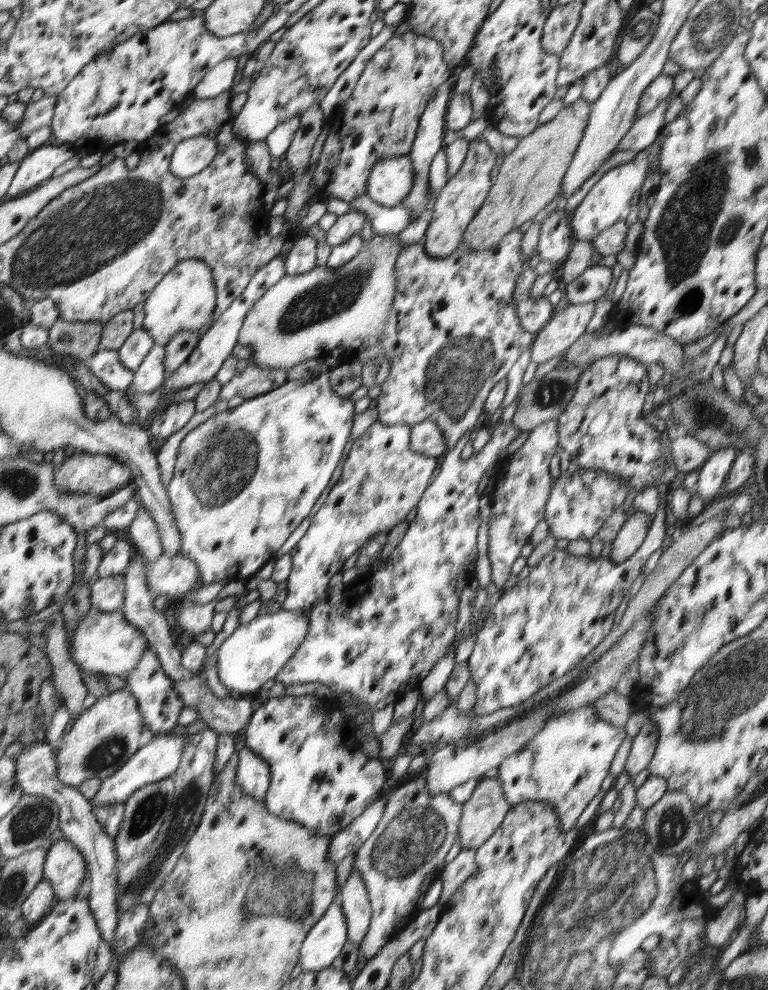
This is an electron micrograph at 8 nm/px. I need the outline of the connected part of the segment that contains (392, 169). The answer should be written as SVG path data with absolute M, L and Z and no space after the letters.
M409 155L382 159L371 170L365 184L365 193L375 203L392 208L400 205L401 200L409 195L414 178L415 172Z

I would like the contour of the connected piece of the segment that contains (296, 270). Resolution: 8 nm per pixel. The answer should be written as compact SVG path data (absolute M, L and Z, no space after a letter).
M300 236L293 240L284 263L285 275L295 276L312 271L316 262L318 241L313 236Z

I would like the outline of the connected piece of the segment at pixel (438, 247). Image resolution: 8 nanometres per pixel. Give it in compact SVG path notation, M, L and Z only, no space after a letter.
M472 139L469 143L468 152L460 170L446 181L444 188L433 199L433 213L422 243L426 254L431 258L446 258L459 248L468 223L484 204L484 199L493 185L490 181L490 172L498 161L498 155L492 151L486 141Z

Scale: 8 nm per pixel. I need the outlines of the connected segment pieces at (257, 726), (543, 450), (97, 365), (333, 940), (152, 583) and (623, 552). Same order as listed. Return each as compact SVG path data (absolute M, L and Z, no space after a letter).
M318 695L268 697L256 711L243 731L246 745L256 757L269 766L270 785L263 804L268 812L312 829L316 835L335 835L358 818L370 804L378 800L380 790L386 783L386 769L379 758L352 758L352 750L344 750L347 719L338 708L322 710L322 698Z
M552 419L533 428L522 447L498 462L496 481L489 494L492 501L488 520L488 558L492 584L499 590L511 575L512 564L521 556L522 546L529 542L539 520L544 518L545 506L553 489L549 464L556 452L559 452L559 428L557 419Z
M100 349L86 360L86 365L100 382L112 391L126 391L133 382L133 370L126 368L117 350Z
M339 902L332 903L310 929L299 950L302 972L321 971L337 958L348 941L347 922Z
M164 552L157 560L146 560L145 573L153 598L168 595L173 600L181 599L186 592L191 592L199 578L198 567L191 558L170 556Z
M636 511L627 519L613 540L609 559L616 564L628 560L644 542L652 522L653 516L651 514Z

